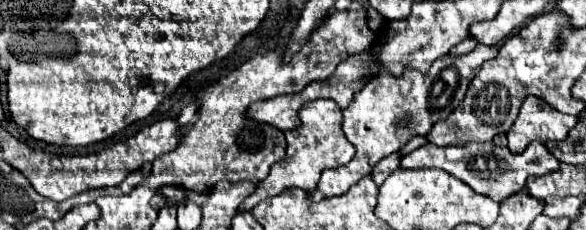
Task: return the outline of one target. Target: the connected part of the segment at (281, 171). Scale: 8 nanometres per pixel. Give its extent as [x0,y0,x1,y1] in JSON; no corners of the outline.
[241,100,355,212]

